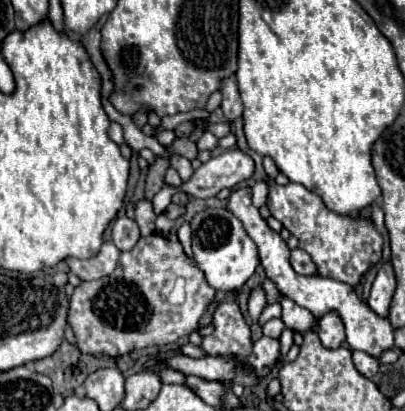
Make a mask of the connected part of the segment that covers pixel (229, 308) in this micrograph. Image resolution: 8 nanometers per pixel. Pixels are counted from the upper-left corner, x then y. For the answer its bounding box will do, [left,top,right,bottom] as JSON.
[200,301,252,359]

